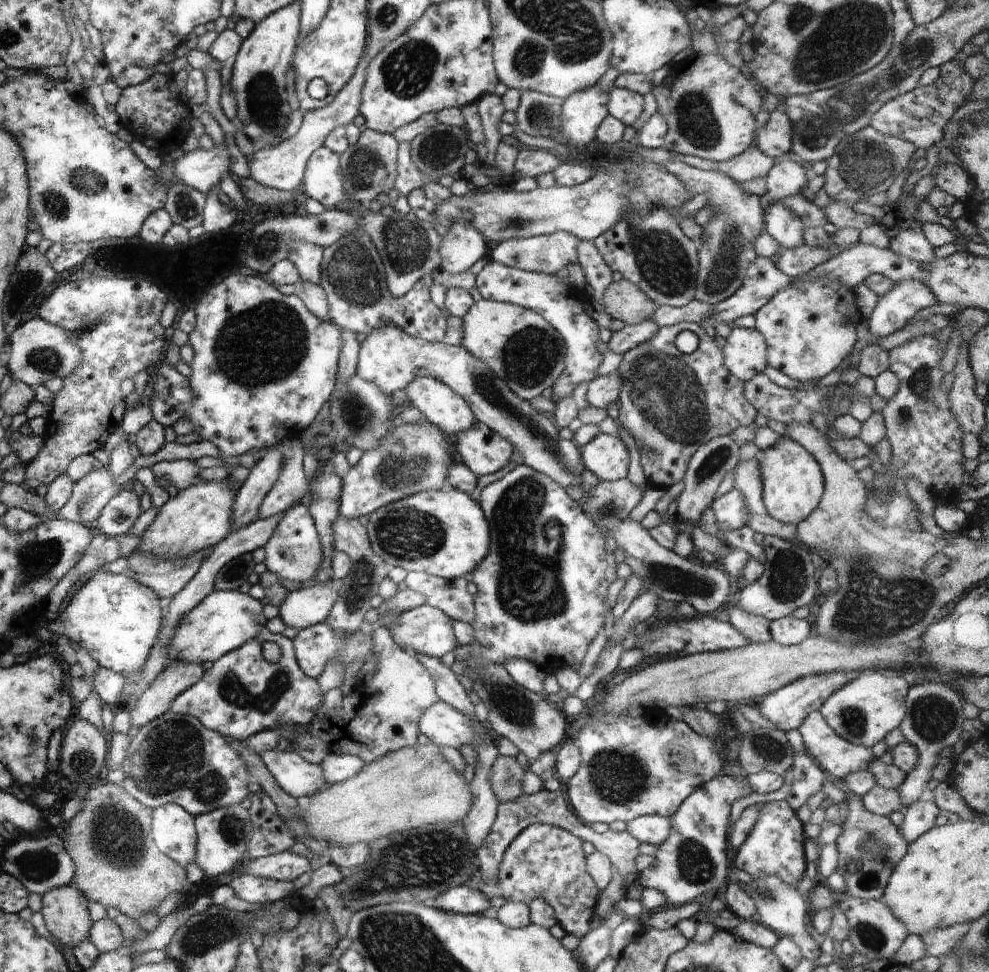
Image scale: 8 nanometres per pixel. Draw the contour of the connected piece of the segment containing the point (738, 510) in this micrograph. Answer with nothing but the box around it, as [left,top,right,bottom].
[710,487,751,539]

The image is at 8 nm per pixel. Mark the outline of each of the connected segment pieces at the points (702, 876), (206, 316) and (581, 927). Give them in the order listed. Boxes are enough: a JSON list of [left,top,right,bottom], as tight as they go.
[[639,775,754,906],[186,273,341,456],[497,823,599,938]]

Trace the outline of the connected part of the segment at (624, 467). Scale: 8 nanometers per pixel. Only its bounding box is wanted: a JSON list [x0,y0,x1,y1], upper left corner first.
[580,433,629,481]

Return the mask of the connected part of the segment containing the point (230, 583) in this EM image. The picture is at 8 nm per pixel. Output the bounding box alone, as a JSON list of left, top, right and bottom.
[215,553,255,591]

